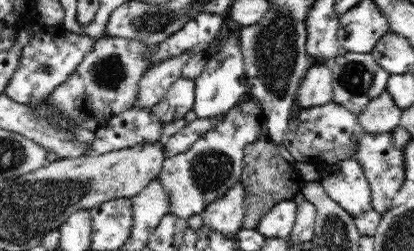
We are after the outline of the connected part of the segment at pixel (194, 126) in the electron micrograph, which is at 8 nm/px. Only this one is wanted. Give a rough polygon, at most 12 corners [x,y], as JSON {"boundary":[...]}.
{"boundary":[[197,118],[161,141],[166,157],[186,152],[217,124]]}

